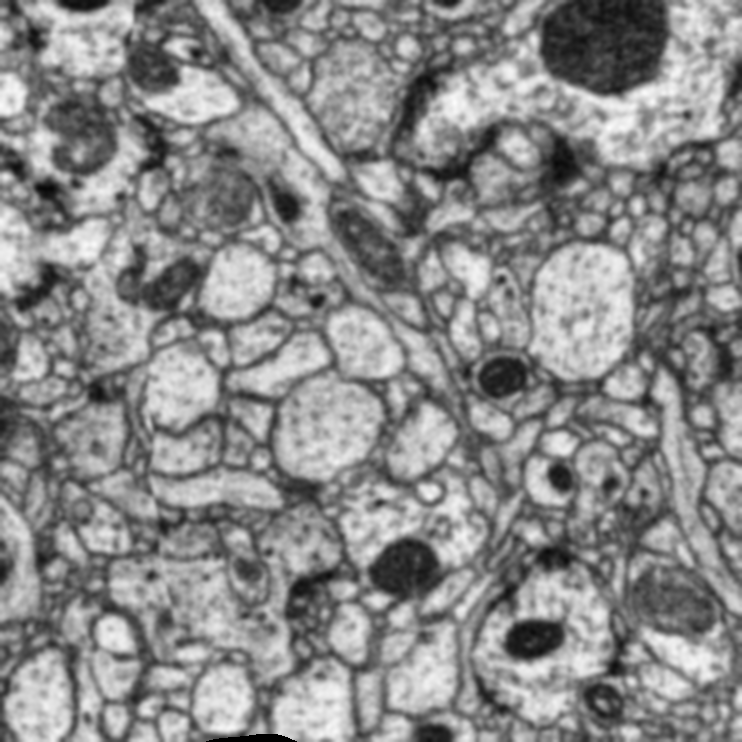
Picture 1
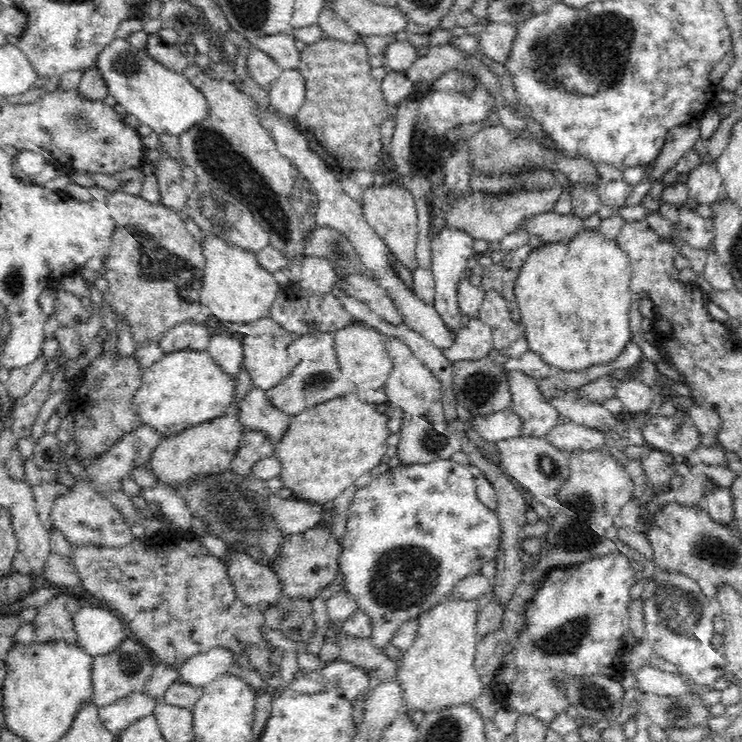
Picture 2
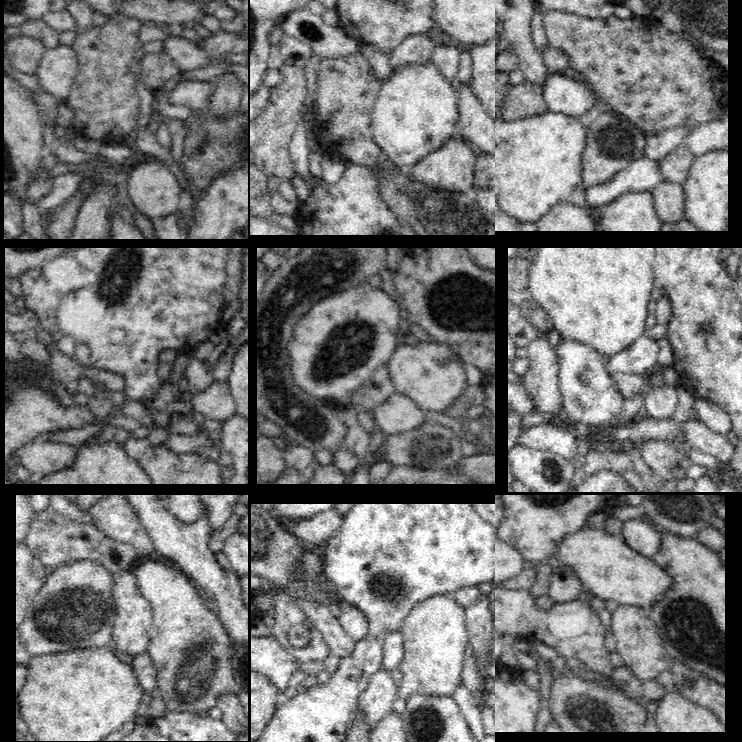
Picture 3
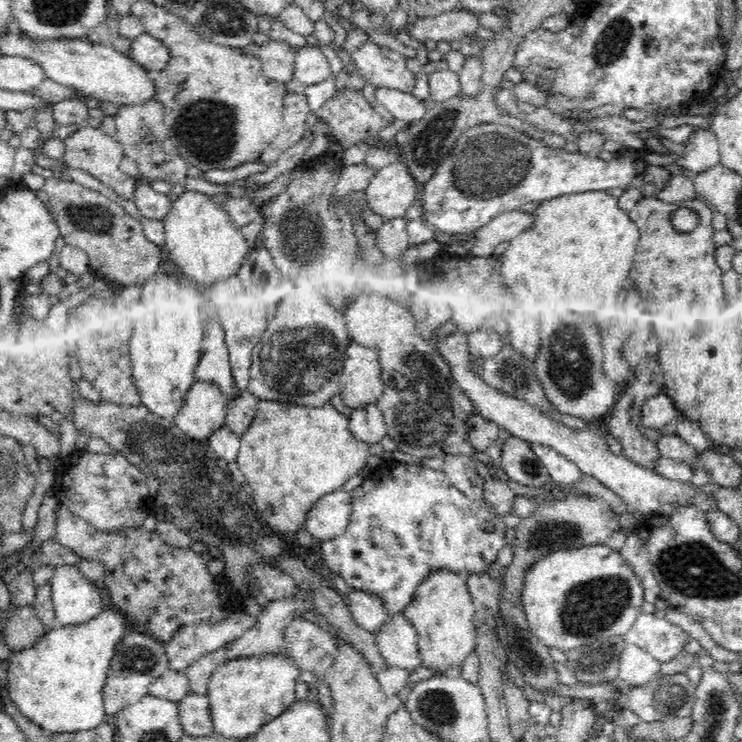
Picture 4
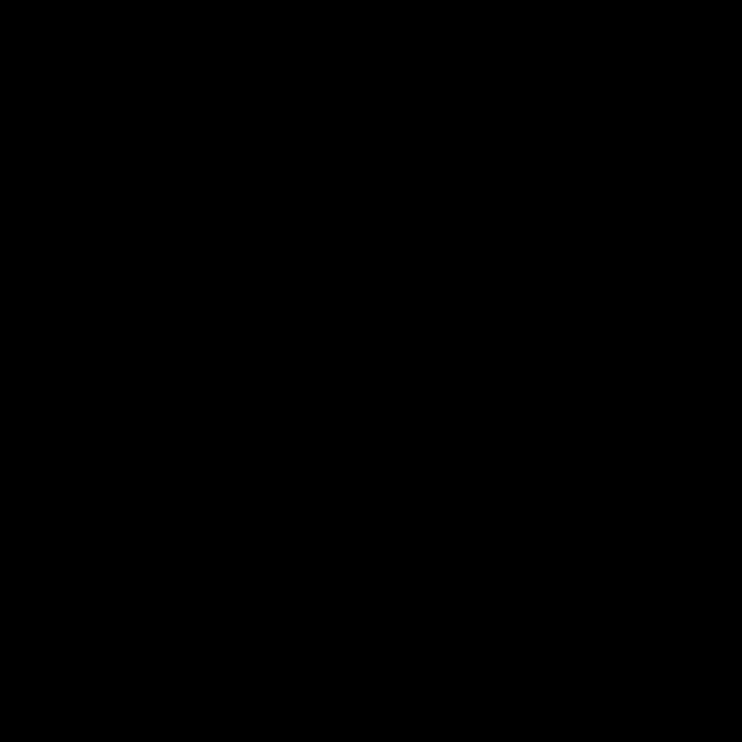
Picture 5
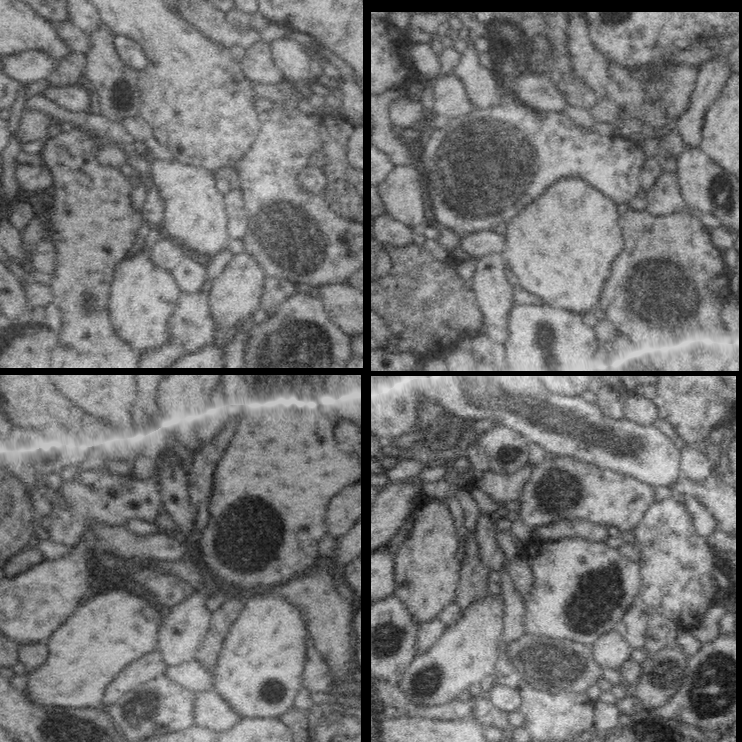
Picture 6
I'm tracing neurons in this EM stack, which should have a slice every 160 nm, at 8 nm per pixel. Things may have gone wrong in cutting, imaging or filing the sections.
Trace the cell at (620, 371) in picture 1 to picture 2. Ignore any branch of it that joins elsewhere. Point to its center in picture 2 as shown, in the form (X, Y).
(636, 395)

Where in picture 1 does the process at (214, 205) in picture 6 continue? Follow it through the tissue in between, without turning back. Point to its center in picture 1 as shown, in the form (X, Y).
(240, 283)

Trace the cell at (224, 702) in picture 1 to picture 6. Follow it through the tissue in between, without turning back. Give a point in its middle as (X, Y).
(259, 672)

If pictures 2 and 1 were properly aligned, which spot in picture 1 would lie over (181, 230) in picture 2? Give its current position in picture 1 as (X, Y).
(179, 220)

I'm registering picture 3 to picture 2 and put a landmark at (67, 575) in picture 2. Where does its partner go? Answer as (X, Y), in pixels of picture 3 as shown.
(550, 56)

